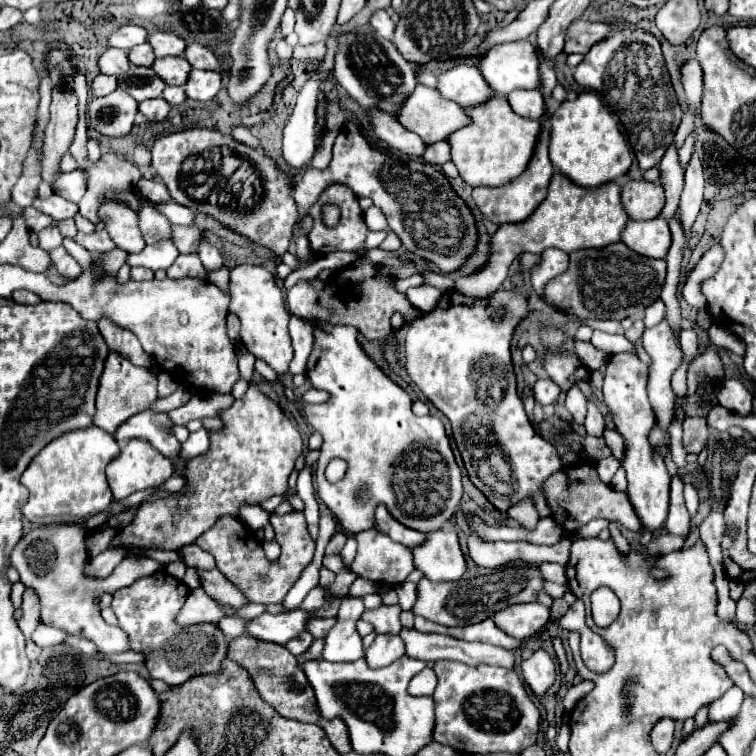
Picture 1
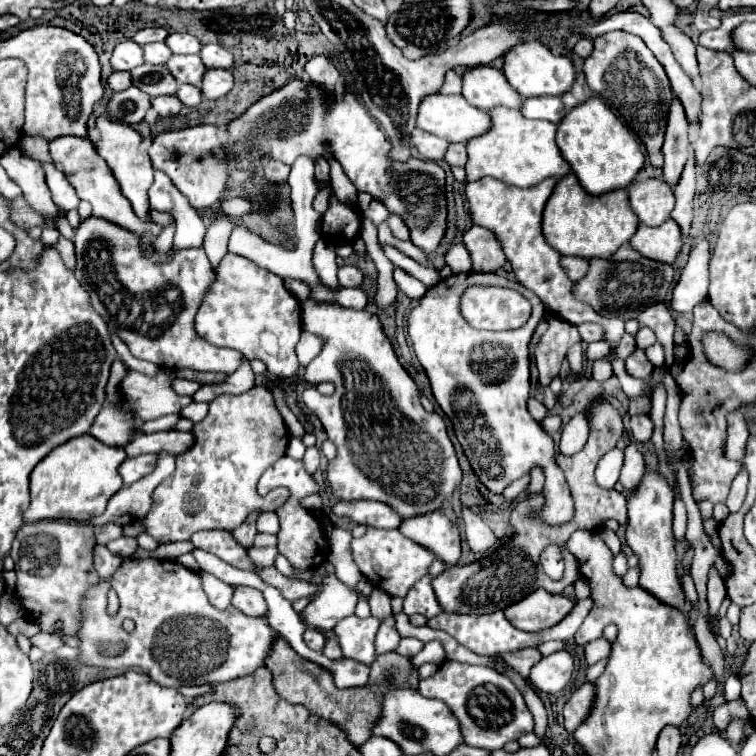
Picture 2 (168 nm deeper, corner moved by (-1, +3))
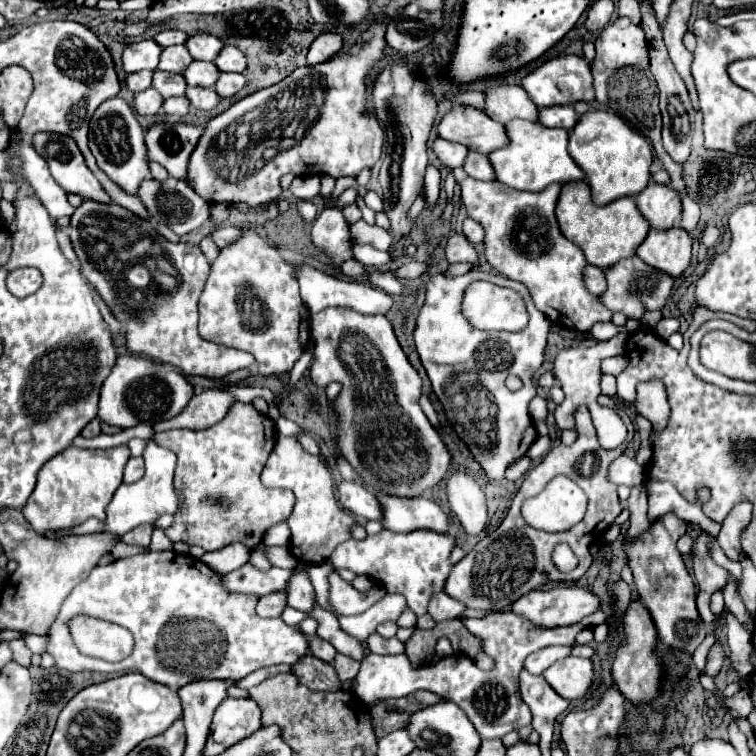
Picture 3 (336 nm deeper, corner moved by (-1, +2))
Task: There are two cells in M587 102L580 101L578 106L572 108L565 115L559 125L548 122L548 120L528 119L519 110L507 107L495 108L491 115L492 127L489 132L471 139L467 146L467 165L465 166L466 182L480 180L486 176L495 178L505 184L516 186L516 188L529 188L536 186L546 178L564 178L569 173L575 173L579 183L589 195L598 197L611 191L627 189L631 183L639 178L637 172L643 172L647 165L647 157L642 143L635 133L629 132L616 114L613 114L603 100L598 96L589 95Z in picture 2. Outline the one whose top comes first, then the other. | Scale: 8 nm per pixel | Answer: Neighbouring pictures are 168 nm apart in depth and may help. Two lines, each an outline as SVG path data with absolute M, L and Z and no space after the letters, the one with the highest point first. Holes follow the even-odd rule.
M589 95L587 102L580 101L558 125L556 142L561 154L572 168L579 183L589 195L598 197L611 191L627 189L643 172L647 157L635 133L629 132L616 114L613 114L598 96Z
M507 107L495 108L490 115L492 121L490 131L466 143L468 153L465 166L466 182L490 176L516 188L529 188L546 178L560 179L572 173L571 166L557 146L558 125L548 120L528 119L521 111Z

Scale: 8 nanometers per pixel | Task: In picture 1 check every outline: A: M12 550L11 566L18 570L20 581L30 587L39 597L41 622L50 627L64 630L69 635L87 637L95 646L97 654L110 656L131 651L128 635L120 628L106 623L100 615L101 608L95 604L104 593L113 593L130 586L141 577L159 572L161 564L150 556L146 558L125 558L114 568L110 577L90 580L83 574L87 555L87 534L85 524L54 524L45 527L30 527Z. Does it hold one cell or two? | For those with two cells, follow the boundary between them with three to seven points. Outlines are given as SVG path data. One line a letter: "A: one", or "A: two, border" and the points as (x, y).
A: one

